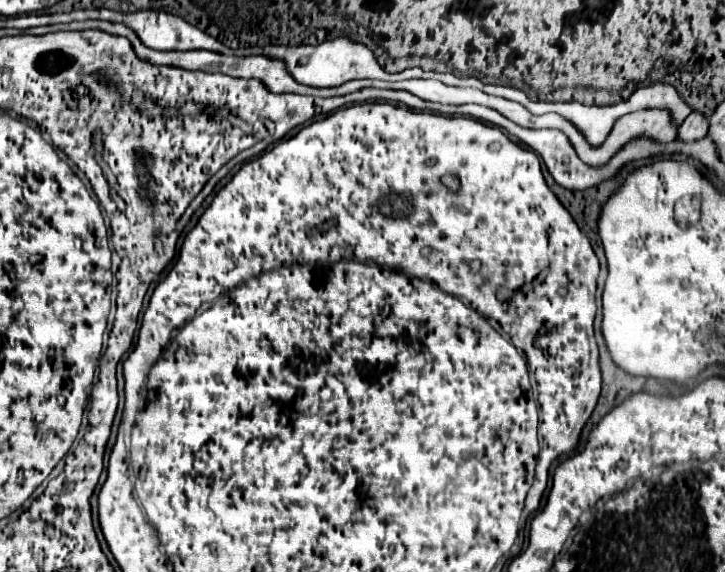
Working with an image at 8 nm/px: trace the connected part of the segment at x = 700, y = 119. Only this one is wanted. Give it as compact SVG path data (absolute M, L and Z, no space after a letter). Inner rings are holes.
M691 113L691 115L683 121L683 125L679 125L679 129L677 129L677 139L683 141L683 143L697 141L697 139L705 137L707 127L709 127L707 117L703 117L701 113Z

